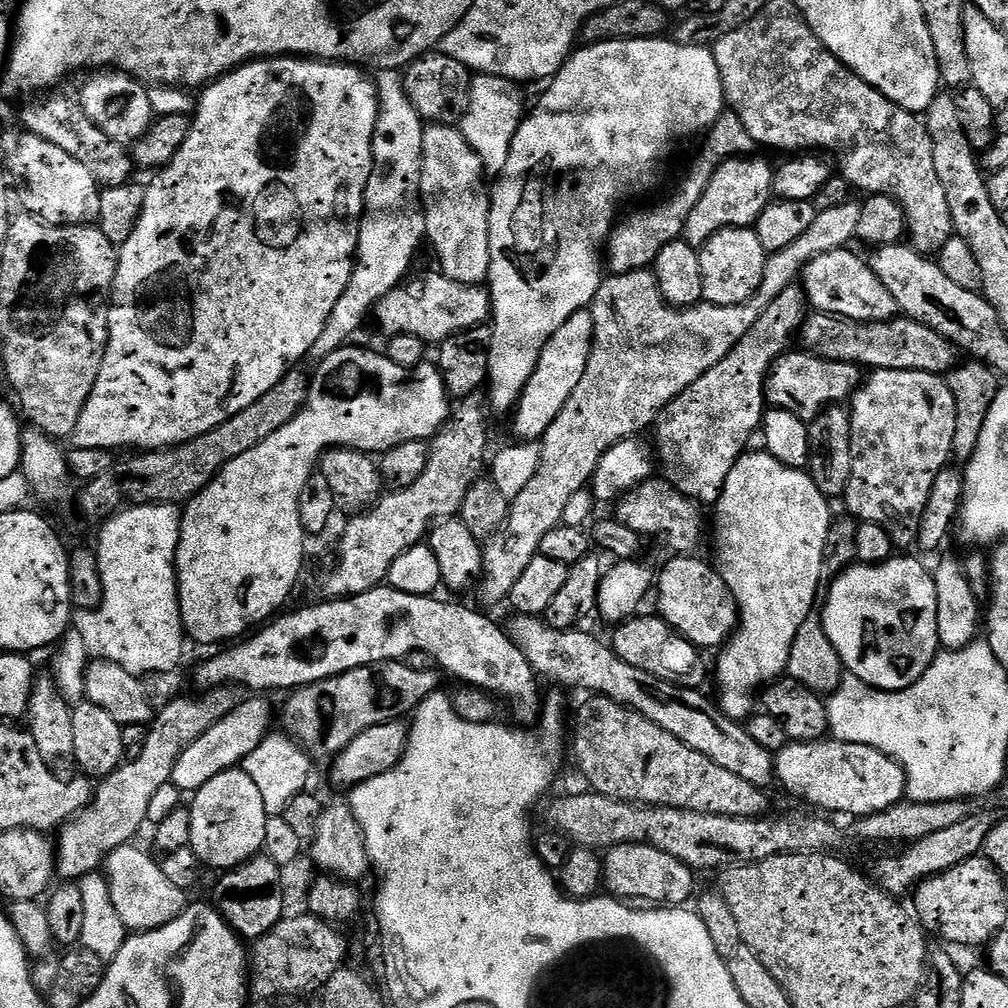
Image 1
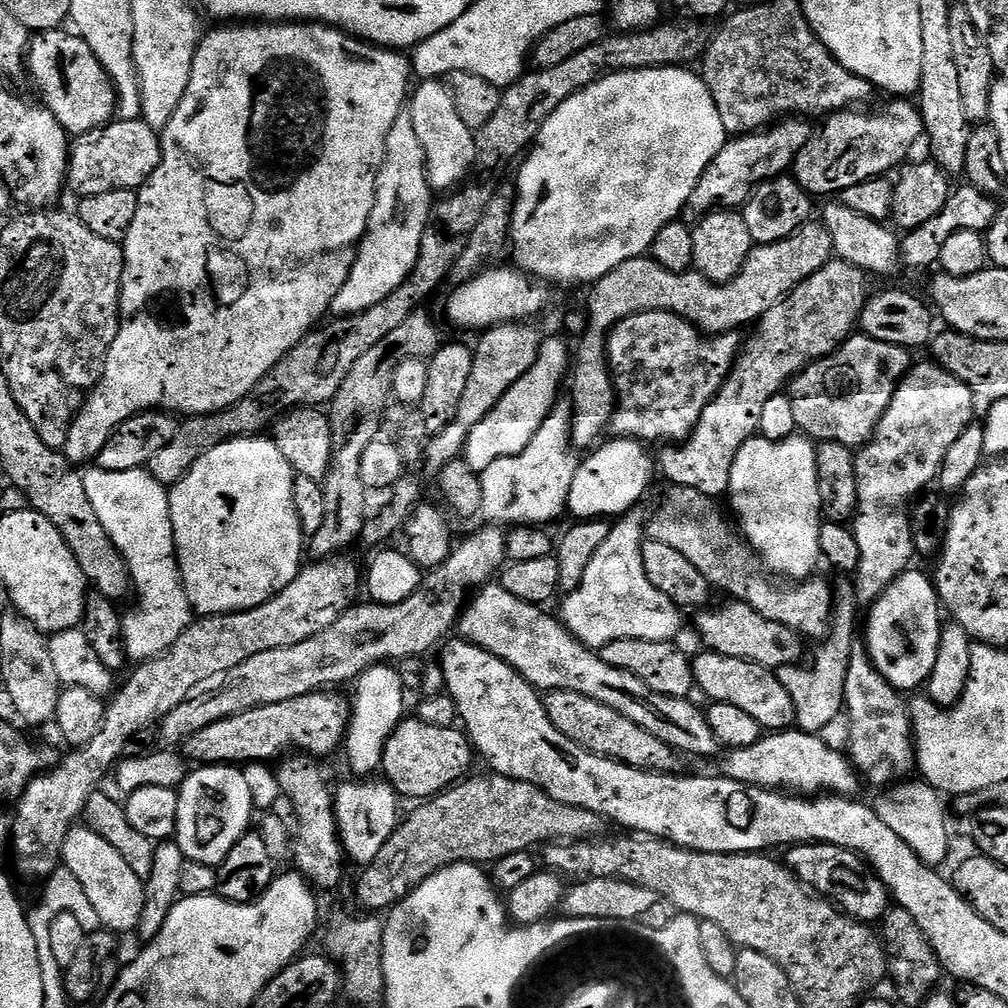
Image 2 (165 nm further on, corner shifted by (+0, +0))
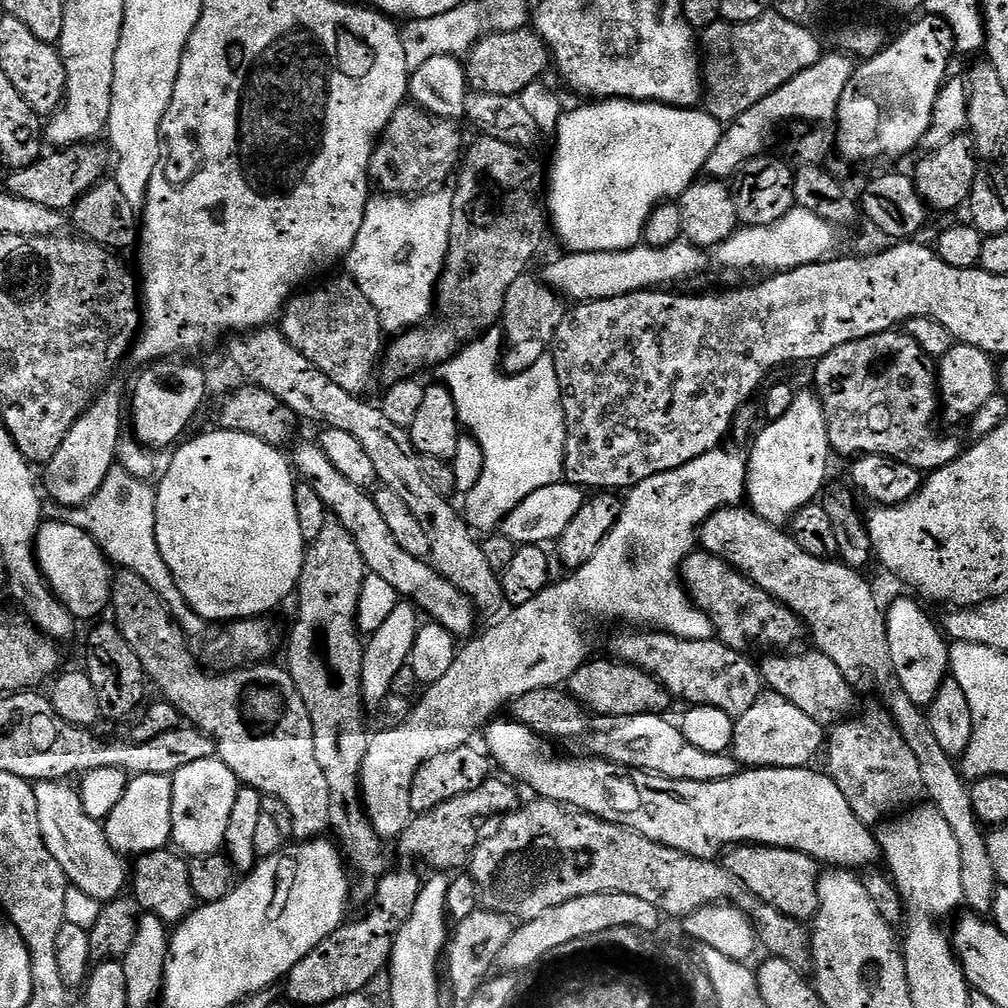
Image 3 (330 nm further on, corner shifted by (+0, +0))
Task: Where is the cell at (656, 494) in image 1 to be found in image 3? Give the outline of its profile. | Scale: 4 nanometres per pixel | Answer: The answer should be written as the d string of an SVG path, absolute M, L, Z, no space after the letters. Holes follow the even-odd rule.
M733 506L731 508L720 508L698 529L698 540L703 551L714 554L725 560L730 566L734 566L746 578L750 578L766 594L770 594L778 602L782 602L796 616L804 621L805 629L810 633L810 640L814 643L815 651L826 654L838 670L846 678L846 682L853 686L864 684L867 680L876 680L876 688L880 691L883 707L892 714L900 733L906 738L906 744L914 753L914 759L922 769L922 786L924 796L930 801L946 823L950 825L950 831L958 841L958 858L962 858L962 904L969 913L988 914L992 911L994 894L998 887L994 862L990 862L990 850L988 849L988 837L982 827L979 818L974 814L974 806L970 802L970 784L965 780L957 761L942 745L934 738L934 730L930 730L927 711L917 706L910 694L902 690L896 673L892 670L892 659L890 658L890 646L888 645L888 622L885 613L882 611L882 604L876 601L876 592L863 580L861 573L855 568L849 568L847 564L839 559L823 560L814 558L814 554L806 554L798 542L788 535L783 527L771 524L763 520L757 512L752 511L748 506Z

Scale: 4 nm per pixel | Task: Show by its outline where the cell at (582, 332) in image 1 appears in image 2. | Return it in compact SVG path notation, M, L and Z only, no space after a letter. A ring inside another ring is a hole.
M558 338L543 339L538 358L530 368L503 395L494 408L467 436L463 459L475 472L485 472L494 462L506 457L520 456L534 440L542 422L551 415L558 402L558 390L570 368L570 348Z

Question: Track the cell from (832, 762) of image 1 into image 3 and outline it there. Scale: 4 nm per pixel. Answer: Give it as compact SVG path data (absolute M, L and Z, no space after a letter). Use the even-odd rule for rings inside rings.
M663 715L629 716L621 719L609 732L593 731L587 737L588 748L593 757L609 760L627 768L640 768L644 772L657 772L659 776L690 782L718 782L736 775L738 765L736 757L722 754L706 754L706 750L698 750L680 732L675 723L672 724Z

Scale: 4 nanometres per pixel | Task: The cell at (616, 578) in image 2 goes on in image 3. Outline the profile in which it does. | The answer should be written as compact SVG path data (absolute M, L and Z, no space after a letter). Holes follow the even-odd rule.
M717 450L707 452L698 458L694 458L688 464L684 464L681 468L674 470L666 470L659 472L654 478L646 478L646 482L636 485L623 497L624 509L620 515L620 521L614 526L614 530L610 530L610 534L606 538L606 542L602 542L602 546L598 546L598 551L594 554L594 558L590 558L590 562L586 562L586 566L575 569L565 580L549 583L548 587L543 588L538 595L530 598L530 602L515 605L511 609L512 613L505 618L501 624L496 624L493 628L488 628L484 633L473 635L467 641L468 644L457 651L454 658L454 664L442 678L439 678L433 684L427 685L424 697L421 695L415 701L410 718L406 718L404 724L399 724L393 728L384 728L380 733L373 735L368 741L368 749L366 750L366 758L362 762L362 774L360 775L360 792L364 797L364 808L368 811L370 822L374 826L374 830L385 842L395 841L406 830L406 826L412 821L413 810L410 806L410 792L414 786L414 774L418 774L421 766L430 758L434 758L434 754L444 754L446 750L458 750L465 747L469 743L468 740L476 731L479 733L497 715L496 712L500 707L511 705L513 700L518 699L522 694L530 694L530 690L538 690L539 688L559 688L567 685L568 679L574 674L574 670L578 670L578 666L582 666L585 660L589 659L588 640L584 637L584 627L591 620L621 620L624 626L639 626L641 629L652 629L657 632L669 632L674 634L679 640L710 640L715 637L716 626L712 623L712 619L707 616L704 611L696 604L693 604L688 593L684 591L684 582L680 578L680 567L684 564L685 556L694 551L698 544L698 529L706 522L706 518L710 518L710 514L714 514L720 508L731 508L739 505L746 496L746 485L748 482L748 456L740 452L724 452L725 450Z

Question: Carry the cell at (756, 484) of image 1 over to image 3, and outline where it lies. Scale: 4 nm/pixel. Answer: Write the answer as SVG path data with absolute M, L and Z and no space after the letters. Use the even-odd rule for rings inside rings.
M797 391L794 402L790 402L790 410L786 410L782 418L765 423L765 425L760 433L759 431L755 433L756 445L753 446L748 456L746 500L752 511L757 512L763 520L777 526L784 526L795 512L802 510L802 506L813 503L825 491L826 481L829 479L827 476L830 449L822 402L815 391Z

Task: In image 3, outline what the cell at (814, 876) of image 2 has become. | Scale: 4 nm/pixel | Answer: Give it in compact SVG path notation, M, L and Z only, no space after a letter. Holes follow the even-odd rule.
M738 844L729 847L723 853L722 863L724 868L730 870L749 893L753 892L757 896L755 899L759 903L773 904L782 914L801 922L811 921L815 917L820 905L818 892L822 868L813 856L808 856L805 852L799 852L793 848L775 848L769 844Z

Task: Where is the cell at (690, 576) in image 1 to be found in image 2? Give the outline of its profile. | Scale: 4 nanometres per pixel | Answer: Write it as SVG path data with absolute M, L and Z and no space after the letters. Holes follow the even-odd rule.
M741 600L724 602L721 608L715 606L701 611L696 620L696 628L704 639L703 647L730 658L742 658L763 668L777 669L791 664L800 664L804 656L804 644L800 633L782 626L782 622L770 622L758 614L750 605Z

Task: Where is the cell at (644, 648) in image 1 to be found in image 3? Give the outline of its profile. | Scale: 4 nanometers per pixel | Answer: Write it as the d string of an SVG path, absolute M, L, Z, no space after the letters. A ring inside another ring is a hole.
M615 658L609 660L585 660L578 670L568 679L567 691L572 697L583 704L589 713L597 712L600 716L616 716L612 718L627 718L629 716L659 716L667 713L667 708L674 704L674 698L646 670L623 663Z

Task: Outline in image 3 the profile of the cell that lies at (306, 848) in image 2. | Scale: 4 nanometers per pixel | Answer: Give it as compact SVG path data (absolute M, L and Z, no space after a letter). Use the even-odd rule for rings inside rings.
M120 568L112 577L110 612L116 615L116 617L114 617L116 629L123 634L126 638L126 642L130 642L130 650L134 650L134 654L138 654L138 662L142 662L145 677L147 677L151 683L152 680L156 683L156 688L160 691L159 695L163 697L163 699L169 700L169 702L180 711L181 717L183 717L191 727L200 729L205 736L209 736L209 738L216 743L216 756L236 775L237 781L239 781L241 785L258 790L263 797L277 796L278 798L282 798L282 802L286 802L286 806L290 806L290 814L294 822L292 836L295 837L297 841L303 842L305 840L314 840L323 837L325 833L329 831L330 786L326 782L326 774L322 774L322 766L318 766L317 756L314 755L314 726L310 722L310 714L306 710L306 702L302 702L302 694L298 694L298 686L294 686L294 682L290 678L287 667L280 665L279 668L278 665L272 664L273 662L261 662L259 664L249 664L242 668L236 668L233 672L219 673L215 670L209 670L201 663L198 656L198 661L196 661L195 654L188 649L188 643L190 643L189 637L182 631L180 625L177 624L167 606L158 598L158 594L154 594L154 590L150 590L150 586L146 586L146 582L142 582L142 578L138 578L138 574L134 574L125 568Z

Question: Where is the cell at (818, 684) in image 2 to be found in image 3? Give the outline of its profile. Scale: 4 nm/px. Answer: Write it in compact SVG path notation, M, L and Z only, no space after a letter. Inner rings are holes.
M771 690L761 691L759 698L750 706L746 714L735 717L734 742L730 752L736 757L737 765L745 769L750 768L806 768L813 763L812 759L816 755L821 755L826 744L826 728L810 714L805 714L803 710L798 710L794 702L782 698L782 694Z

